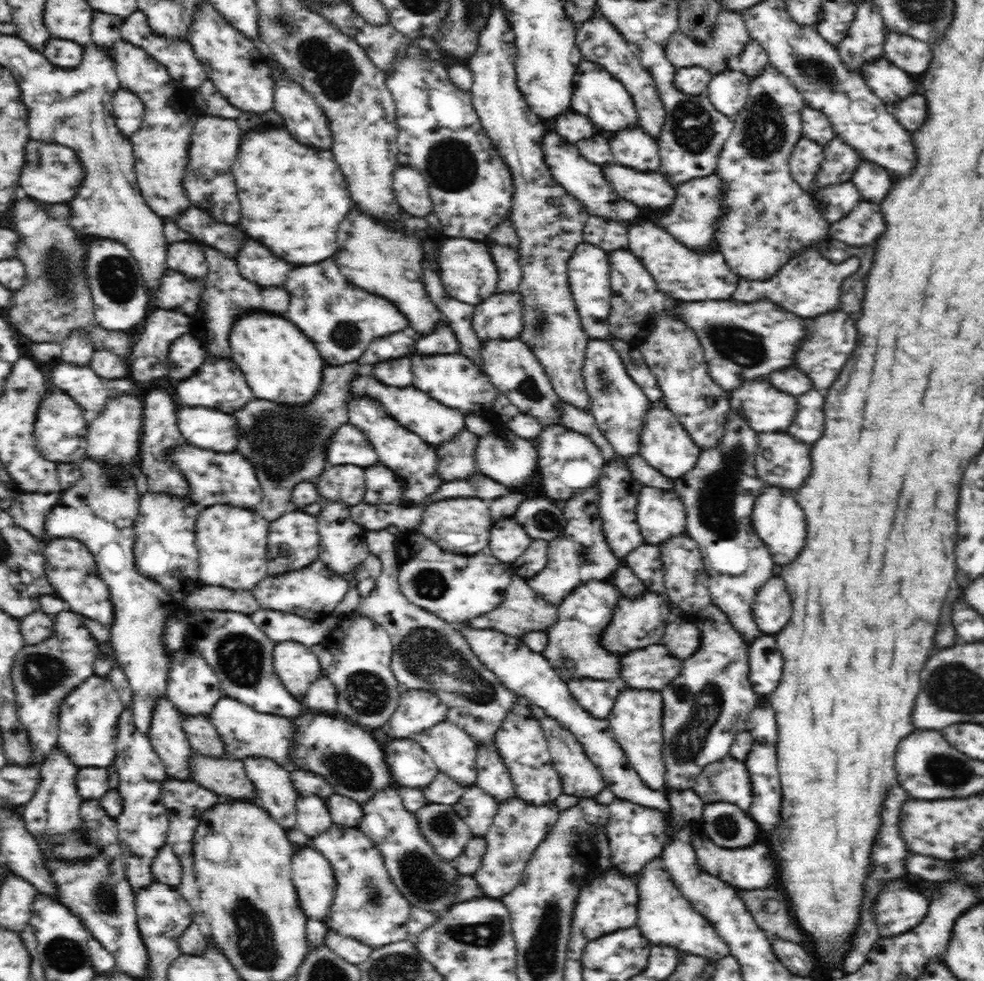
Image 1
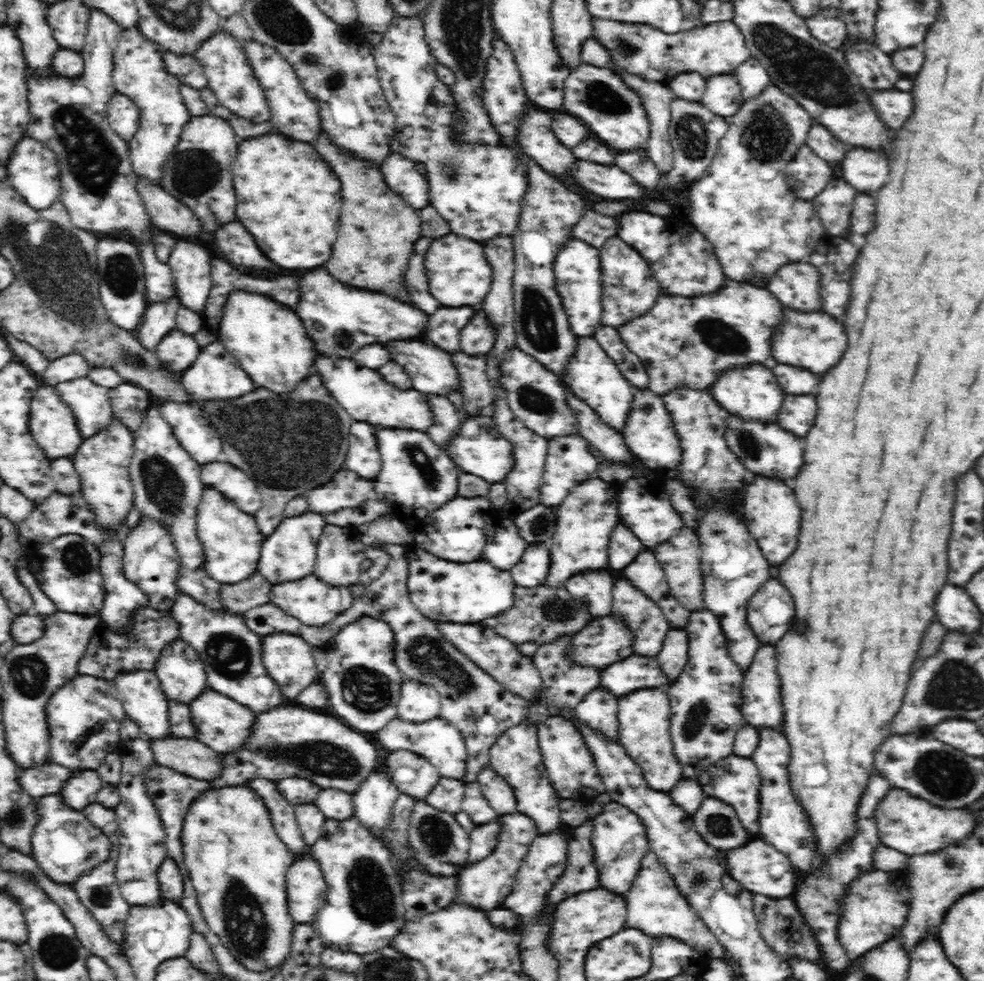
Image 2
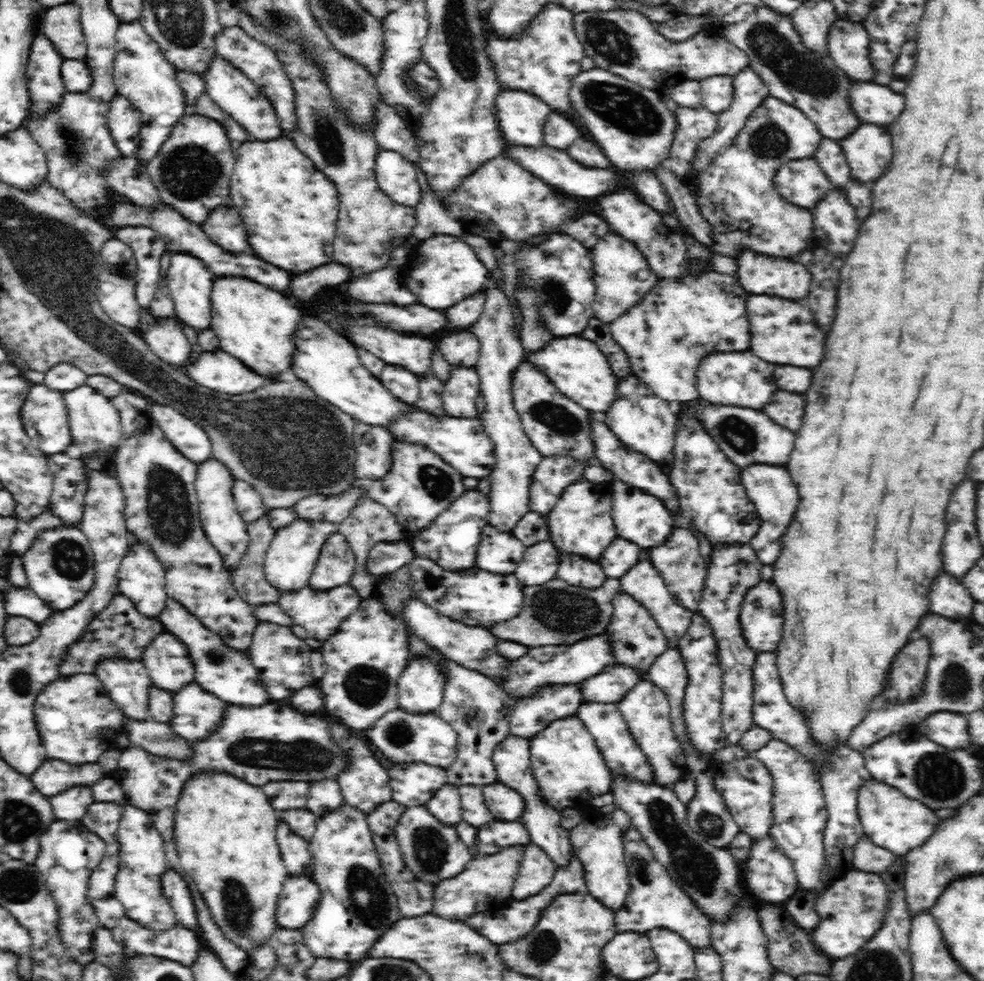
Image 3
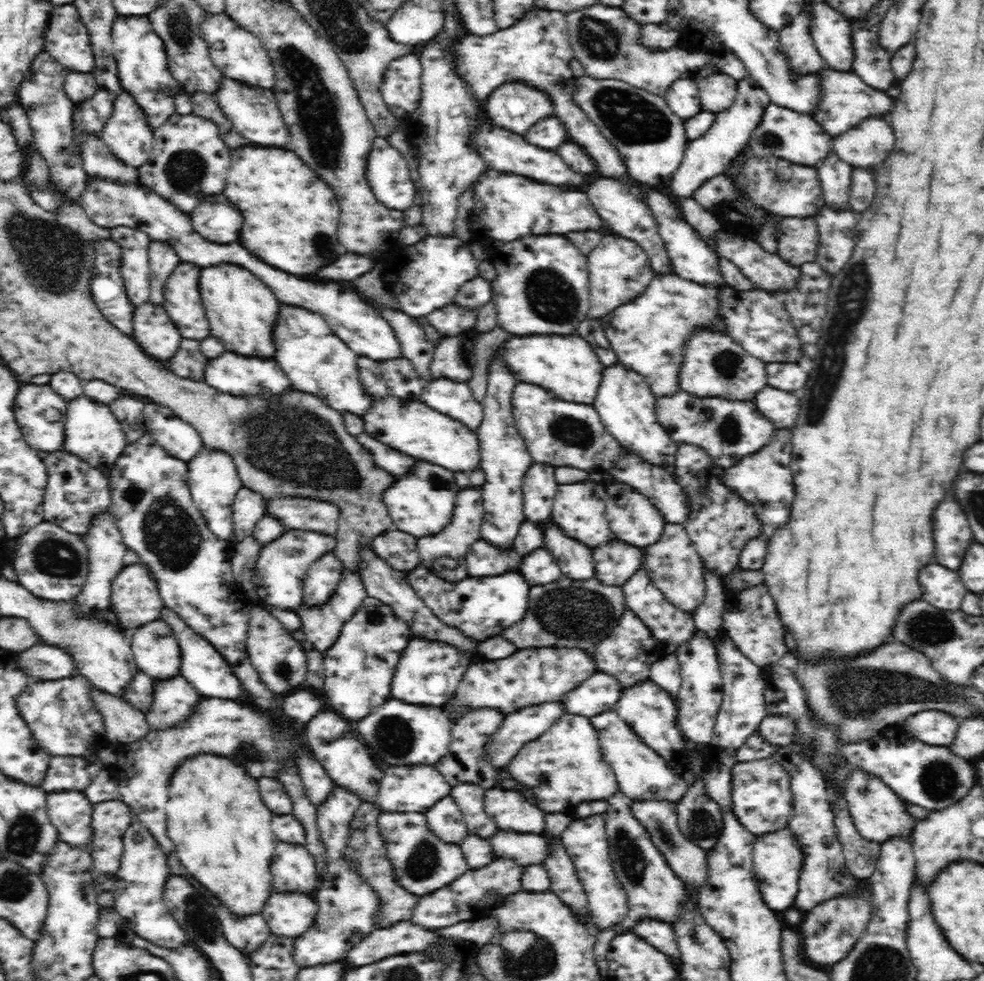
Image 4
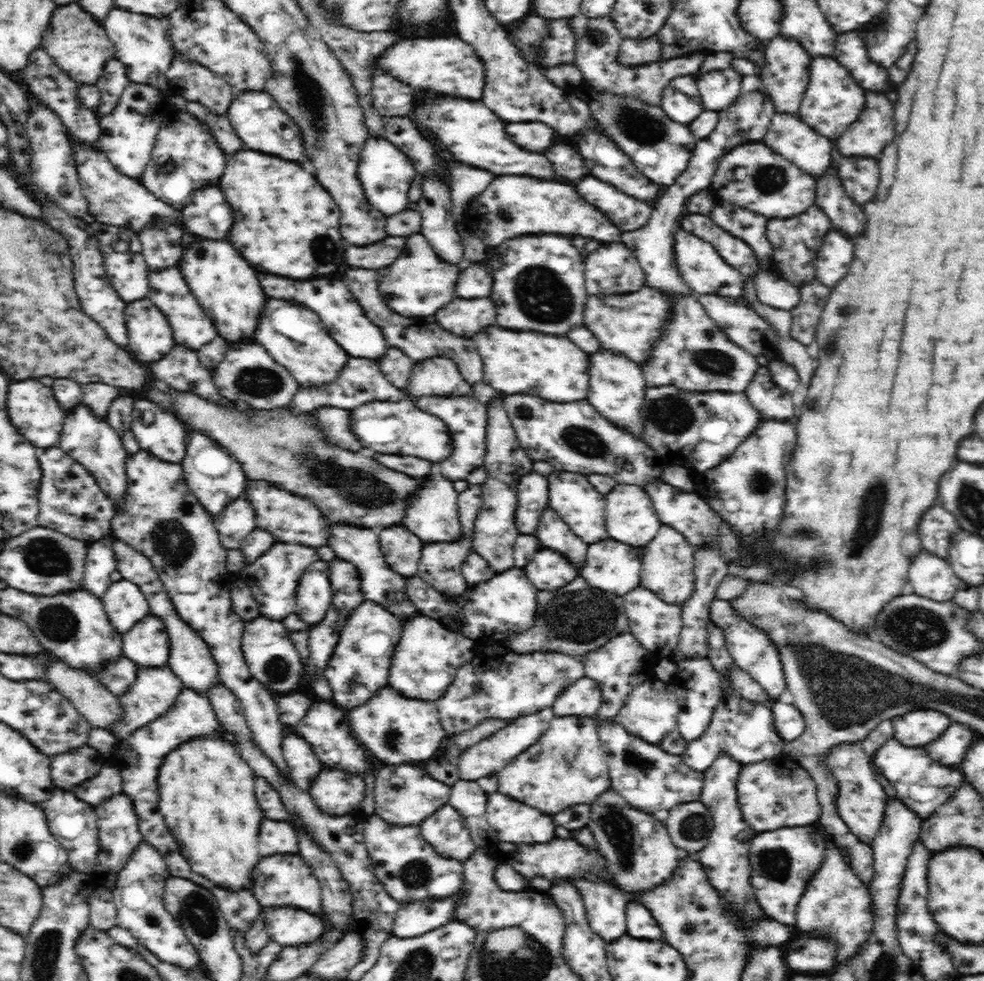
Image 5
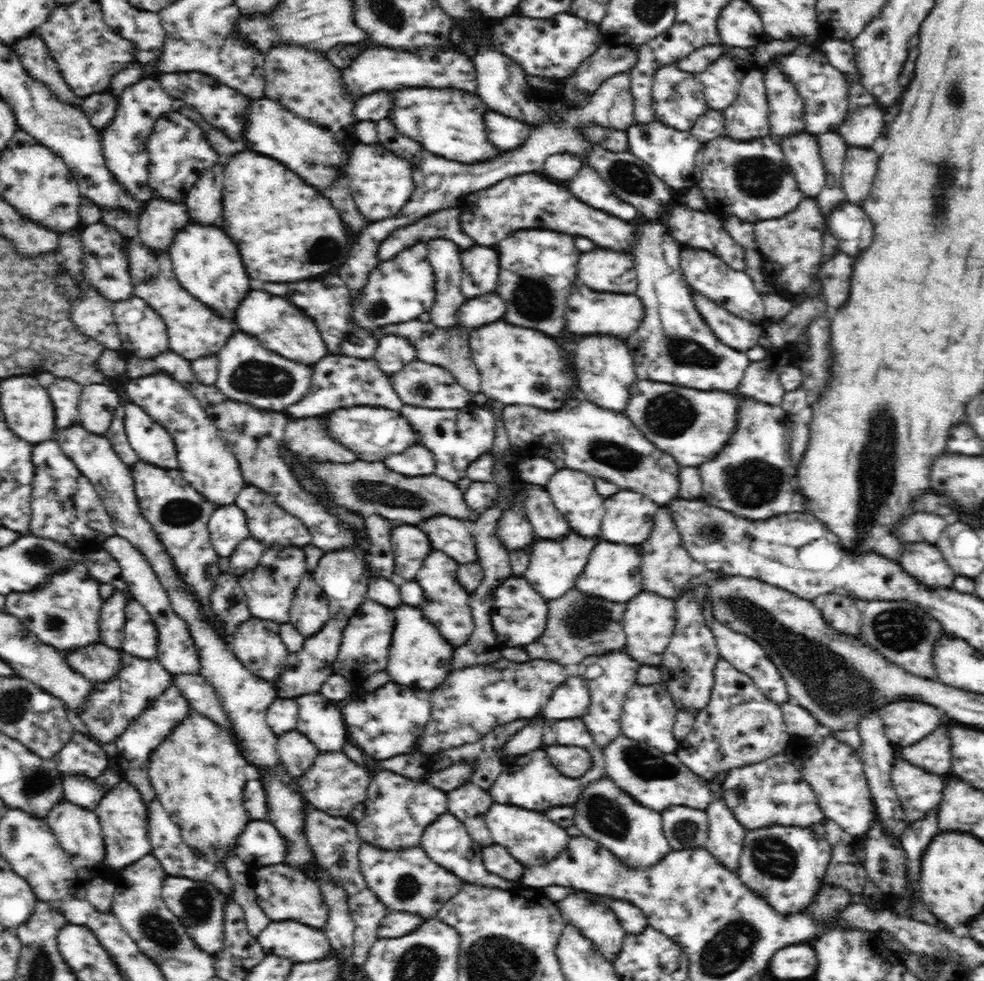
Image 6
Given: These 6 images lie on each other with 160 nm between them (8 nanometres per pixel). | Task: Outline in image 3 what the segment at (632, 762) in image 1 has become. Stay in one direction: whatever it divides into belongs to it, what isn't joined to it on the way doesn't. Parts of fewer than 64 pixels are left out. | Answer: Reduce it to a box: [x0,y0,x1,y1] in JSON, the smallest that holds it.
[617,681,685,787]

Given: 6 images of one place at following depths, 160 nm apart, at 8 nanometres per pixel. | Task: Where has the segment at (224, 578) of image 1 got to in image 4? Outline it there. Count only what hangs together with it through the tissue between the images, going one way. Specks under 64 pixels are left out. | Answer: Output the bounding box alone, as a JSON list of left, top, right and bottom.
[188,446,243,543]

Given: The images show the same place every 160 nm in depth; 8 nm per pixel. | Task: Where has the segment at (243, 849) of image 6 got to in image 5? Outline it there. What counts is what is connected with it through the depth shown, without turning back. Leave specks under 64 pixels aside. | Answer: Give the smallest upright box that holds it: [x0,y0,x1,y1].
[257,819,299,857]

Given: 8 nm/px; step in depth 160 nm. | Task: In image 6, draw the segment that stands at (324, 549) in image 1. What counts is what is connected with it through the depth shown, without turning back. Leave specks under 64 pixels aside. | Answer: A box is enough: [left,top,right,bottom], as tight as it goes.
[289,574,329,639]

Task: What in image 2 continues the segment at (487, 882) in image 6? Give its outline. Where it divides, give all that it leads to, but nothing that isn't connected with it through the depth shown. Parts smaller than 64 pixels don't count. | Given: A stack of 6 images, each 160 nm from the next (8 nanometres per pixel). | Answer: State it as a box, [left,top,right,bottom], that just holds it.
[424,777,465,814]

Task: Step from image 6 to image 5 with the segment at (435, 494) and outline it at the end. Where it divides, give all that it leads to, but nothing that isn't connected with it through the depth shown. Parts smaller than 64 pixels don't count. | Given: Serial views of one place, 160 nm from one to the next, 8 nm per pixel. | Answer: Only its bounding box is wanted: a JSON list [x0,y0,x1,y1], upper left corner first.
[170,392,422,528]

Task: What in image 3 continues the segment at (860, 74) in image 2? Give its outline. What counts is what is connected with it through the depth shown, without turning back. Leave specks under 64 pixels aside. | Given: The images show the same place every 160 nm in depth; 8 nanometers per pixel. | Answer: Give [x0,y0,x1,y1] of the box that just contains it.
[826,18,874,81]

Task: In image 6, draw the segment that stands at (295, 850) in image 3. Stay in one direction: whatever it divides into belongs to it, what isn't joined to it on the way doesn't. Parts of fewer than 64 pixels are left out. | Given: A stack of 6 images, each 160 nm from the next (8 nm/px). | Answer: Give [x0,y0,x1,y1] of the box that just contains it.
[252,863,329,932]

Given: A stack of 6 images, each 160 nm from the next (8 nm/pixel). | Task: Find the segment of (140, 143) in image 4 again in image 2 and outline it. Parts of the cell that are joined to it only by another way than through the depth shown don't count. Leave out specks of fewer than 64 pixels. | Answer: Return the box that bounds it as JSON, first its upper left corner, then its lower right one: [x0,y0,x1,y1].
[107,92,140,142]

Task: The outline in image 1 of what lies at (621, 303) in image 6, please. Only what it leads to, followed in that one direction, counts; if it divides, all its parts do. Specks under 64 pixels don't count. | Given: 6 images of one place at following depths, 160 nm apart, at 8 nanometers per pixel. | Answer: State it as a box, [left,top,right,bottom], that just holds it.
[665,297,806,391]

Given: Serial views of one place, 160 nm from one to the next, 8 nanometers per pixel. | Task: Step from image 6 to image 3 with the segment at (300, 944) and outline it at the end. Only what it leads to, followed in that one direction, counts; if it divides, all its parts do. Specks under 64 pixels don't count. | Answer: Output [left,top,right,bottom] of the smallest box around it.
[274,874,320,929]

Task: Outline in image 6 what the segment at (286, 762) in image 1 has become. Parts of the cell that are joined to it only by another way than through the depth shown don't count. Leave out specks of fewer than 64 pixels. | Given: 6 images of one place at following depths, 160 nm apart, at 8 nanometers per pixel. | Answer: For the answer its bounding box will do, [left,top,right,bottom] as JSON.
[76,653,172,745]

